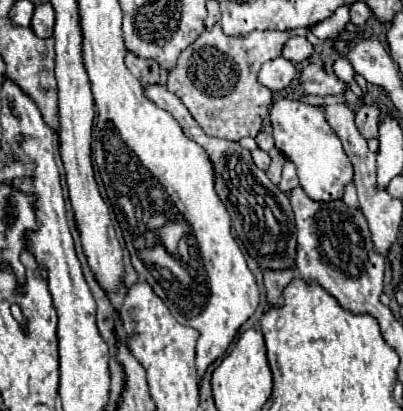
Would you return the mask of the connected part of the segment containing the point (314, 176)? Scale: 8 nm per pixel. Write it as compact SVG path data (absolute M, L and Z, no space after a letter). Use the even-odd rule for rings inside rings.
M281 98L271 104L269 118L273 124L275 148L295 164L299 184L305 194L317 202L341 200L345 186L353 180L353 164L349 164L341 140L329 128L329 122L325 120L325 110L321 106Z

